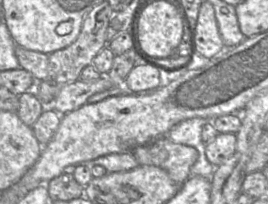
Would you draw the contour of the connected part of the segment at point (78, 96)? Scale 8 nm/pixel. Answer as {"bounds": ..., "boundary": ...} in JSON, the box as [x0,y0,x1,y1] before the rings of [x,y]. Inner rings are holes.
{"bounds":[45,76,113,115],"boundary":[[[101,76],[95,81],[77,80],[59,87],[56,97],[45,109],[52,109],[60,115],[76,110],[87,103],[92,95],[109,90],[113,83],[107,76]]]}

